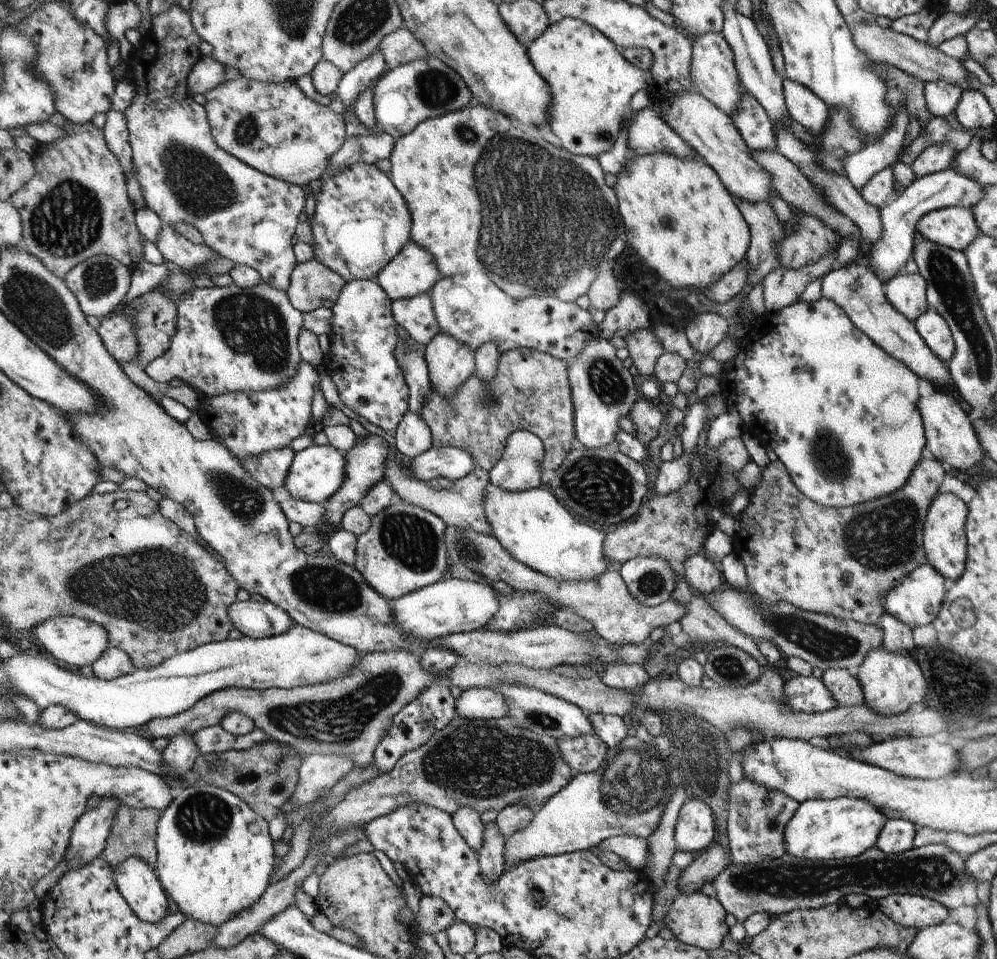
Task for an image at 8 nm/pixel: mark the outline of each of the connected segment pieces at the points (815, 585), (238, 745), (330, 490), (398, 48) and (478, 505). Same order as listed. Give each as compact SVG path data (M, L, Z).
M936 458L921 460L896 492L852 508L827 507L809 499L795 485L783 462L770 461L761 468L759 485L749 490L748 505L736 516L740 531L731 539L733 552L741 559L748 588L764 605L787 602L811 613L840 620L876 625L885 613L883 597L895 589L917 566L927 562L923 526L943 478L949 473Z
M220 725L207 727L193 734L195 745L202 754L209 752L245 751L266 741L275 740L263 730L255 728L247 735L234 736Z
M334 444L312 445L295 452L283 486L291 494L292 499L324 504L343 486L346 466L346 455Z
M405 26L387 34L379 44L378 50L384 57L388 71L428 56L426 48Z
M389 454L385 463L385 478L388 478L392 483L392 490L396 494L396 500L424 507L426 510L437 514L450 526L464 527L465 529L477 530L481 533L492 535L487 515L483 509L484 489L487 489L487 484L489 483L489 475L486 470L476 464L464 478L453 481L452 488L435 491L429 482L425 483L424 481L419 481L417 477L412 477L407 466L403 466L399 461L394 462L392 460L393 456L391 459L389 458L390 456L392 455Z

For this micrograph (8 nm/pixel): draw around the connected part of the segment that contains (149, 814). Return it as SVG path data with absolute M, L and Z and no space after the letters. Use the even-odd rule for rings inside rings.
M122 805L115 810L110 834L102 854L110 866L117 865L128 857L142 857L155 870L157 860L157 848L155 838L157 824L161 817L161 811L157 808L136 808Z

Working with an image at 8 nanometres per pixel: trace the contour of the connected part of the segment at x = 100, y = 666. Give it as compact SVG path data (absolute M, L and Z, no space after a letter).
M120 647L108 648L99 660L92 664L95 676L108 681L123 677L136 669L136 662L133 662L131 655Z

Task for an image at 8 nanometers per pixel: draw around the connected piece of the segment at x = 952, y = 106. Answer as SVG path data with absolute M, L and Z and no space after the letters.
M940 79L925 83L925 101L928 110L935 117L948 117L955 112L963 88L956 83Z

